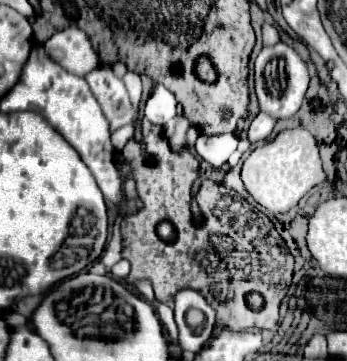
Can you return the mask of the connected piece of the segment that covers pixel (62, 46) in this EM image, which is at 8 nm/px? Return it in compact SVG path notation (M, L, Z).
M80 28L60 30L50 38L50 44L44 44L44 50L54 62L78 76L86 76L90 70L100 66L88 34Z

